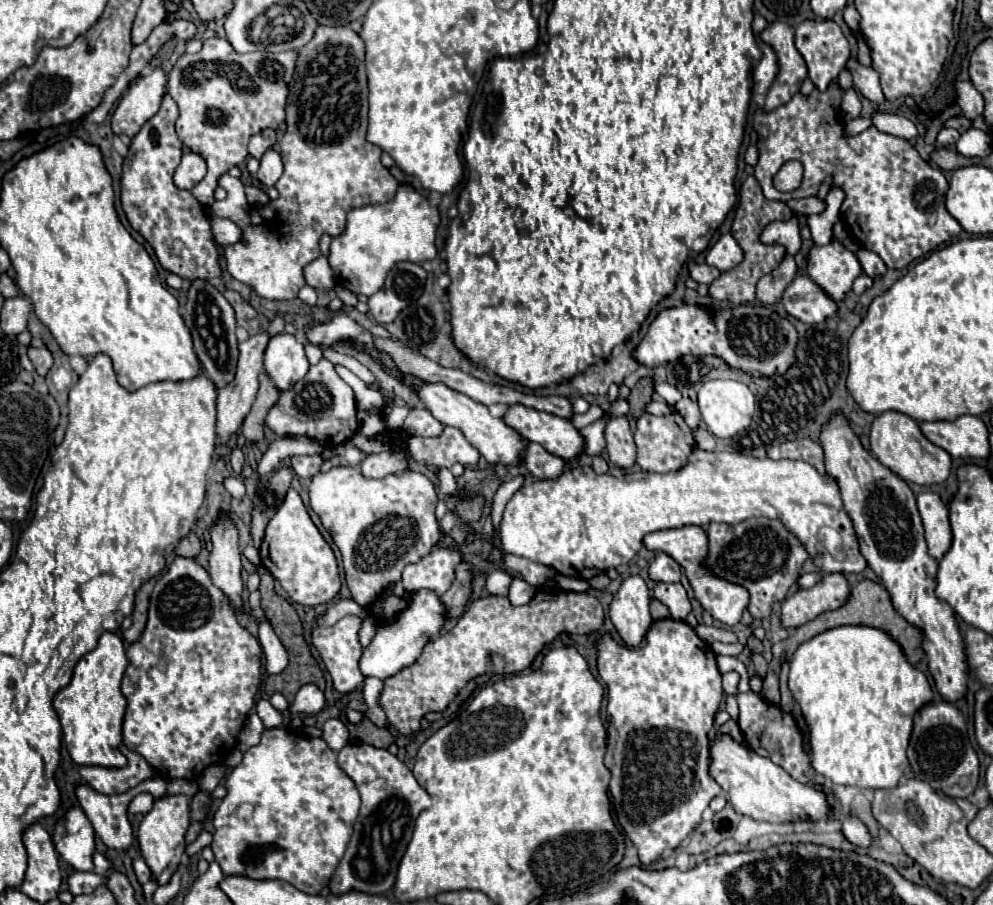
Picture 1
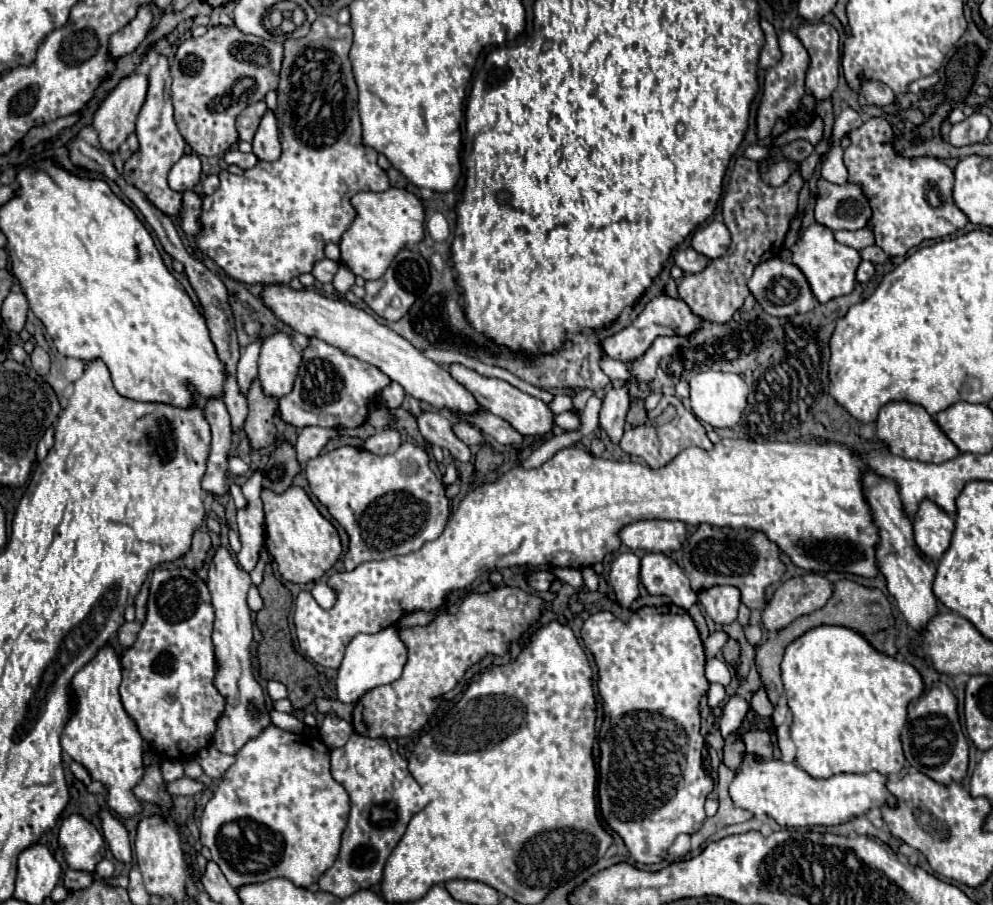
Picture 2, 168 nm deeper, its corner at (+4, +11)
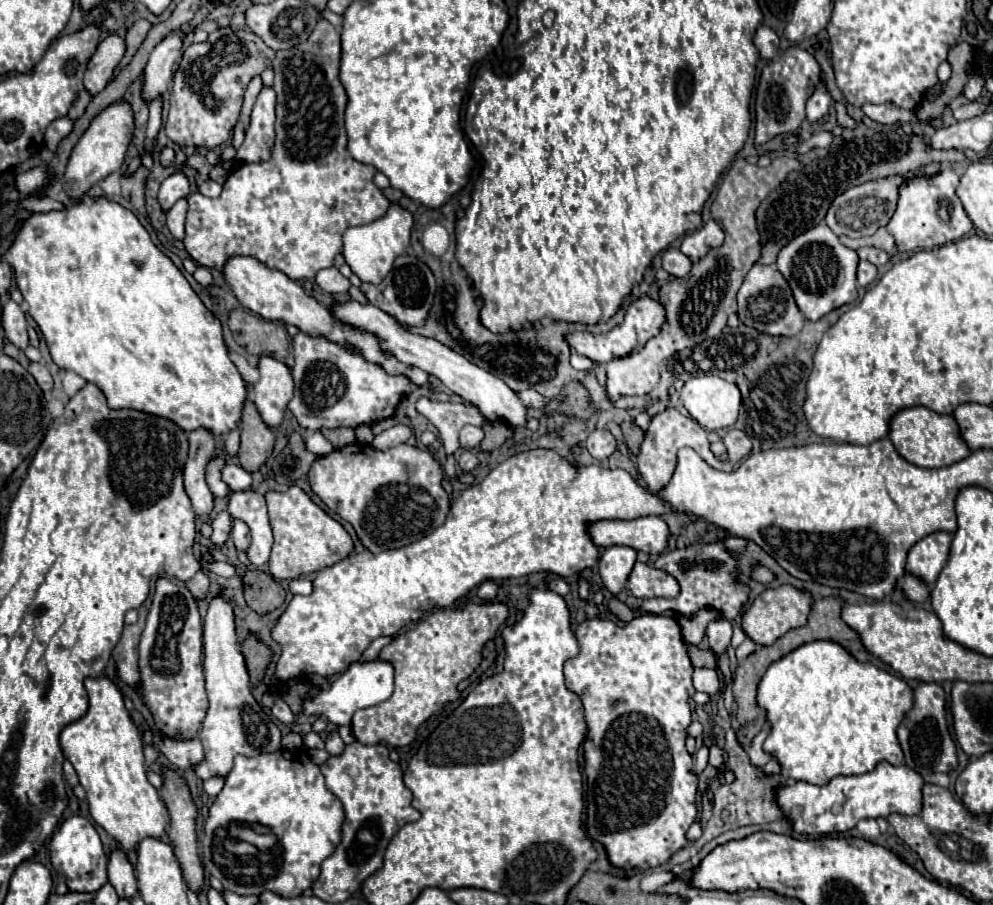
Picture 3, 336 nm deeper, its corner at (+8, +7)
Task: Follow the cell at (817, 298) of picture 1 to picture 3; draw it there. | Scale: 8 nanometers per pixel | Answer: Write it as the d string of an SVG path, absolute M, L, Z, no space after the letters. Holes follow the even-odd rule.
M753 265L747 273L741 289L737 291L737 303L739 303L739 319L741 323L755 327L763 333L775 333L775 335L795 335L803 327L803 313L799 311L795 297L791 293L791 287L787 279L771 265Z

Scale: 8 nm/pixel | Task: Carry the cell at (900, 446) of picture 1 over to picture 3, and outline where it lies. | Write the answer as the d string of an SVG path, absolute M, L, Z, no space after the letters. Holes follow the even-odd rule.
M907 407L897 411L889 421L889 439L897 453L917 467L947 467L965 459L971 451L959 437L959 429L951 415L939 415L927 407Z

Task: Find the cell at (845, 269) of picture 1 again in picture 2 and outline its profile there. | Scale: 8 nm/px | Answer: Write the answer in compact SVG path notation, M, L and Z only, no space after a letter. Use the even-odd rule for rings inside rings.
M813 223L797 239L791 261L805 275L813 297L819 303L827 303L827 301L831 301L835 297L849 295L853 291L853 287L855 287L855 271L857 271L857 267L861 263L861 257L859 257L859 251L855 251L853 247L837 243L831 229L827 229L821 223Z

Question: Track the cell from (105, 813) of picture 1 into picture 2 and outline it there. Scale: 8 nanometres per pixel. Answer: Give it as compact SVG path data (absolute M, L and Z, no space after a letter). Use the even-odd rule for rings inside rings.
M101 811L101 825L103 825L103 835L105 841L109 843L109 849L113 851L115 859L121 863L131 863L133 855L131 855L131 841L129 835L123 827L123 823L109 811Z

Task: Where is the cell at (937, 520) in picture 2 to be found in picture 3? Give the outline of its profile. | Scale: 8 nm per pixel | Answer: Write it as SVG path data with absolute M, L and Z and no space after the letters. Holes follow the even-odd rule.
M945 531L929 533L917 541L907 555L907 571L923 577L929 585L935 583L935 577L941 573L949 557L951 535Z

